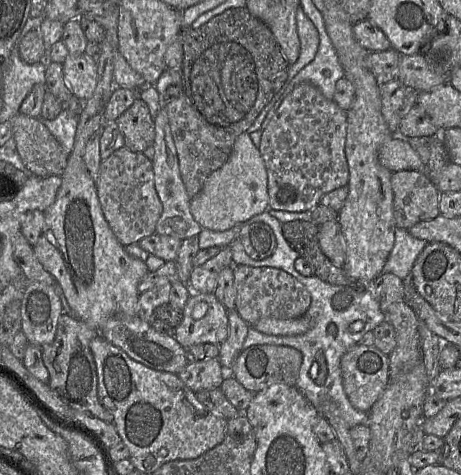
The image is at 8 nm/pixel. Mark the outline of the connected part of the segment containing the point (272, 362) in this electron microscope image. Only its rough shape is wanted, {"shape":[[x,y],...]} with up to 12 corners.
{"shape":[[254,345],[239,353],[232,376],[254,394],[295,386],[302,353]]}

